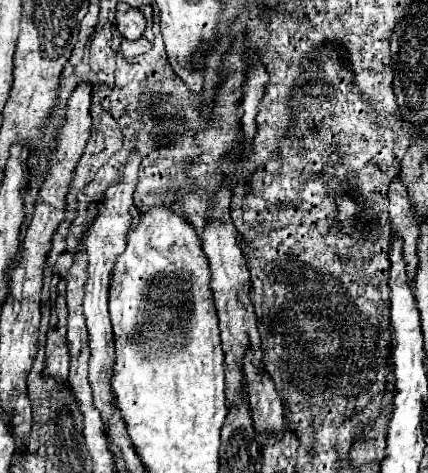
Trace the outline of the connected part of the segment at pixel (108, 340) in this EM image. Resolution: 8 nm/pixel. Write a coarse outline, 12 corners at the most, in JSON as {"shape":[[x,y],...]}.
{"shape":[[130,152],[84,242],[90,386],[110,416],[110,270],[130,228],[140,156]]}

